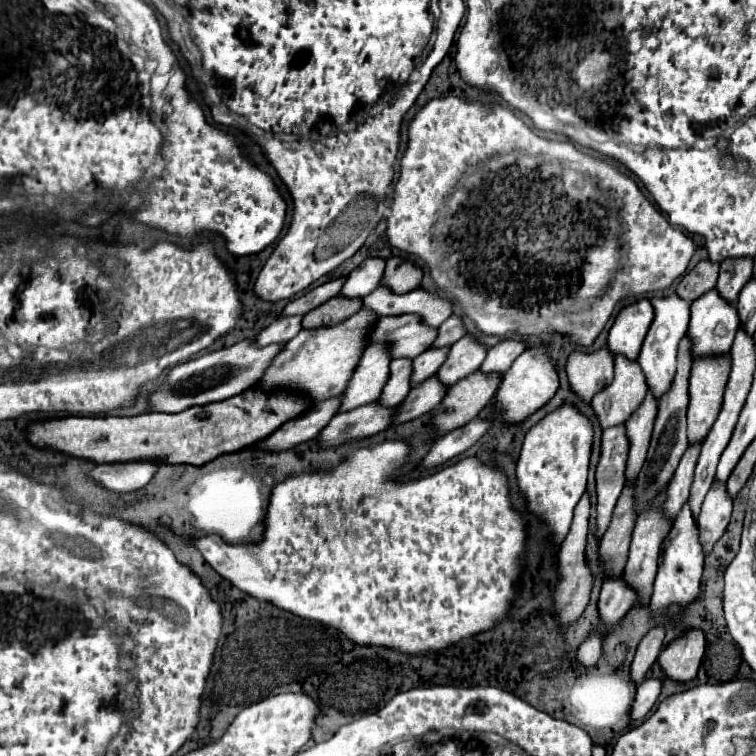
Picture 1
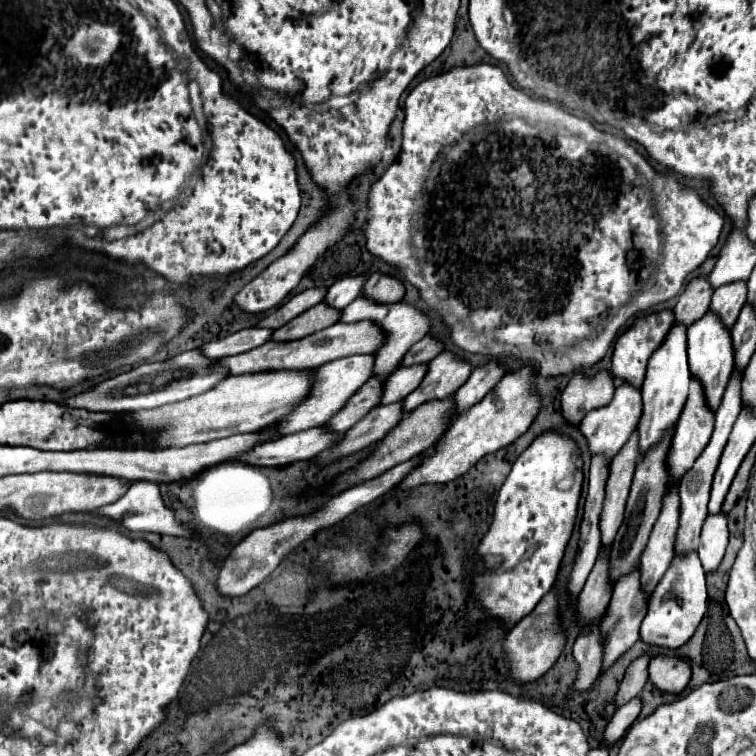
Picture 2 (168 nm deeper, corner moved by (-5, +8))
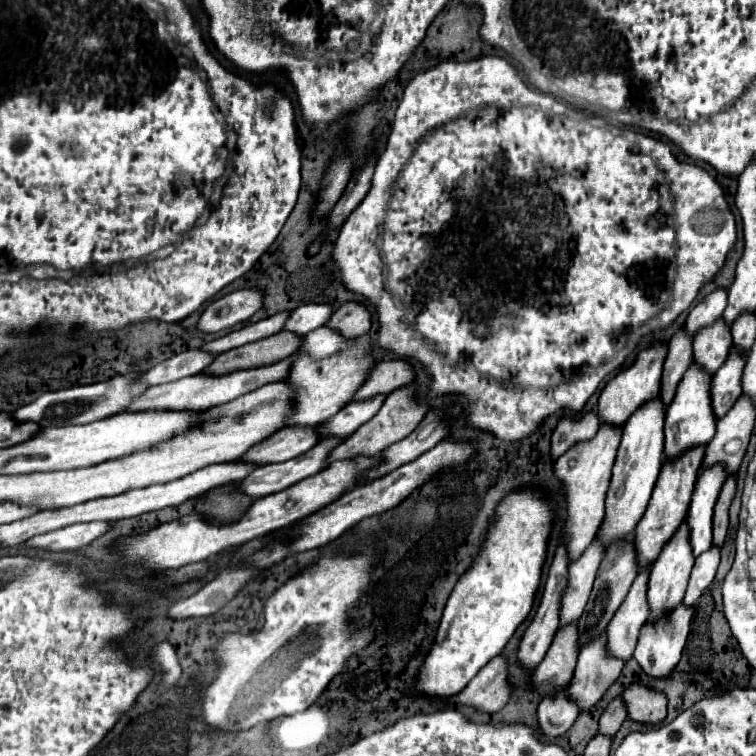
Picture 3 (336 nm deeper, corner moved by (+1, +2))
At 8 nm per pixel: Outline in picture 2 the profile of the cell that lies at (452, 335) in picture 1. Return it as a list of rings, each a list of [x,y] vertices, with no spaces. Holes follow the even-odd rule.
[[[425,336],[423,340],[419,340],[407,354],[405,360],[401,362],[401,366],[415,366],[415,364],[427,364],[429,360],[433,360],[439,352],[441,352],[441,344],[437,340],[433,340],[431,336]]]

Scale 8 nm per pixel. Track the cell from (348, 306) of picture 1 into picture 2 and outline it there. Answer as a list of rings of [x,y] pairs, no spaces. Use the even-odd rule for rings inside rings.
[[[317,304],[315,308],[309,308],[307,312],[303,312],[299,318],[291,320],[289,324],[285,324],[283,328],[275,330],[271,340],[275,342],[289,342],[289,340],[299,340],[303,336],[315,334],[331,324],[335,324],[339,320],[339,310],[329,308],[327,304]]]

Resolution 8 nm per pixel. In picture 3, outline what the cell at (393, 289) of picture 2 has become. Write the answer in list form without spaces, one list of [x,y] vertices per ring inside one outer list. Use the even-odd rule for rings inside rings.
[[[345,302],[329,318],[327,326],[337,328],[345,338],[357,338],[371,328],[371,312],[361,302]]]

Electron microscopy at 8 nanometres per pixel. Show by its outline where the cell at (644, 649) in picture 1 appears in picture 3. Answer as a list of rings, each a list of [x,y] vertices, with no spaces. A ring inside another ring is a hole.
[[[617,696],[609,702],[605,712],[601,714],[599,732],[607,734],[607,736],[615,736],[615,732],[625,722],[625,718],[627,718],[627,708],[625,708],[625,702],[623,702],[623,696]]]

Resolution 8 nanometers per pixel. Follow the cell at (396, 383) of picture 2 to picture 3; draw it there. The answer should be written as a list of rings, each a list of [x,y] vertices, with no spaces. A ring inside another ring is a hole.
[[[373,396],[373,398],[365,398],[359,402],[351,402],[347,404],[341,412],[337,412],[333,418],[325,420],[321,424],[321,436],[339,436],[345,438],[349,434],[353,434],[353,430],[357,430],[357,426],[369,422],[377,410],[383,406],[385,396]]]

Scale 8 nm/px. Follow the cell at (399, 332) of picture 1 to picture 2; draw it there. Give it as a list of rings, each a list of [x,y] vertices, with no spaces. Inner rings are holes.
[[[337,322],[325,330],[319,330],[311,336],[305,336],[301,340],[293,342],[265,342],[259,348],[253,348],[243,354],[227,356],[219,360],[219,364],[229,372],[229,376],[235,374],[255,374],[255,372],[269,372],[269,370],[309,370],[317,368],[325,362],[353,356],[353,354],[373,354],[379,344],[383,344],[383,336],[379,334],[379,328],[371,322],[357,322],[357,324],[343,324]]]

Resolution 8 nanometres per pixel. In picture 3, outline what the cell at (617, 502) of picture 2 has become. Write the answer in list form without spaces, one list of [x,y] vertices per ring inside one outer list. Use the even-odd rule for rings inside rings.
[[[593,538],[593,542],[583,550],[583,554],[569,566],[569,586],[561,602],[561,626],[581,618],[603,554],[605,550],[601,542]]]

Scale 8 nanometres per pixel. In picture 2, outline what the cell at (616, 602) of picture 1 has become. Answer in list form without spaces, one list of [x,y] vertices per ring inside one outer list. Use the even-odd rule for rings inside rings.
[[[599,622],[587,630],[587,634],[581,634],[573,644],[573,658],[577,662],[577,676],[573,682],[573,690],[585,692],[589,690],[595,680],[599,678],[601,660],[603,660],[603,644],[599,634]]]

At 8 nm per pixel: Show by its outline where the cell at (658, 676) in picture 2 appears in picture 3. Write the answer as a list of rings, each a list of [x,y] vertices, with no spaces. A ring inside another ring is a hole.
[[[631,684],[623,692],[629,718],[637,722],[659,722],[667,716],[667,696],[649,686]]]

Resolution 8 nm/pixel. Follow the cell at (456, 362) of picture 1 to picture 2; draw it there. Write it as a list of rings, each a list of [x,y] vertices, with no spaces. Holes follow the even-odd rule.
[[[441,352],[435,360],[429,362],[421,384],[403,398],[403,412],[409,414],[425,402],[453,396],[455,390],[469,378],[469,374],[471,366],[467,362],[461,362],[451,352]]]

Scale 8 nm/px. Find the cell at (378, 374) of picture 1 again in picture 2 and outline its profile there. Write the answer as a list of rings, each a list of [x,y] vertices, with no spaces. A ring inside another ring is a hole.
[[[347,356],[347,358],[339,358],[333,362],[327,362],[319,368],[313,370],[313,378],[315,384],[311,388],[311,396],[307,400],[303,400],[303,404],[299,404],[299,408],[295,408],[295,412],[291,412],[291,416],[283,416],[283,420],[275,420],[275,424],[267,424],[267,428],[261,428],[263,432],[277,432],[277,440],[295,432],[303,432],[307,428],[315,428],[321,426],[323,422],[327,422],[337,410],[341,410],[345,406],[345,402],[349,400],[349,396],[353,396],[353,392],[357,392],[371,376],[371,368],[373,368],[373,356]]]

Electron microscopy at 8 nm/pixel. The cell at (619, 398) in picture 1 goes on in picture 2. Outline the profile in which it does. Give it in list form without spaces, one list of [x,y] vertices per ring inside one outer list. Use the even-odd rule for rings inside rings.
[[[617,384],[613,400],[611,400],[607,406],[603,406],[603,408],[591,410],[591,412],[581,420],[581,424],[579,424],[579,430],[581,430],[581,434],[583,434],[585,440],[587,440],[587,446],[589,446],[591,456],[603,454],[605,460],[607,460],[607,466],[611,466],[613,458],[619,454],[619,450],[623,448],[623,444],[629,440],[629,436],[631,436],[633,430],[637,428],[641,410],[643,410],[641,392],[639,392],[637,388],[633,388],[633,386],[629,386],[629,384]]]

